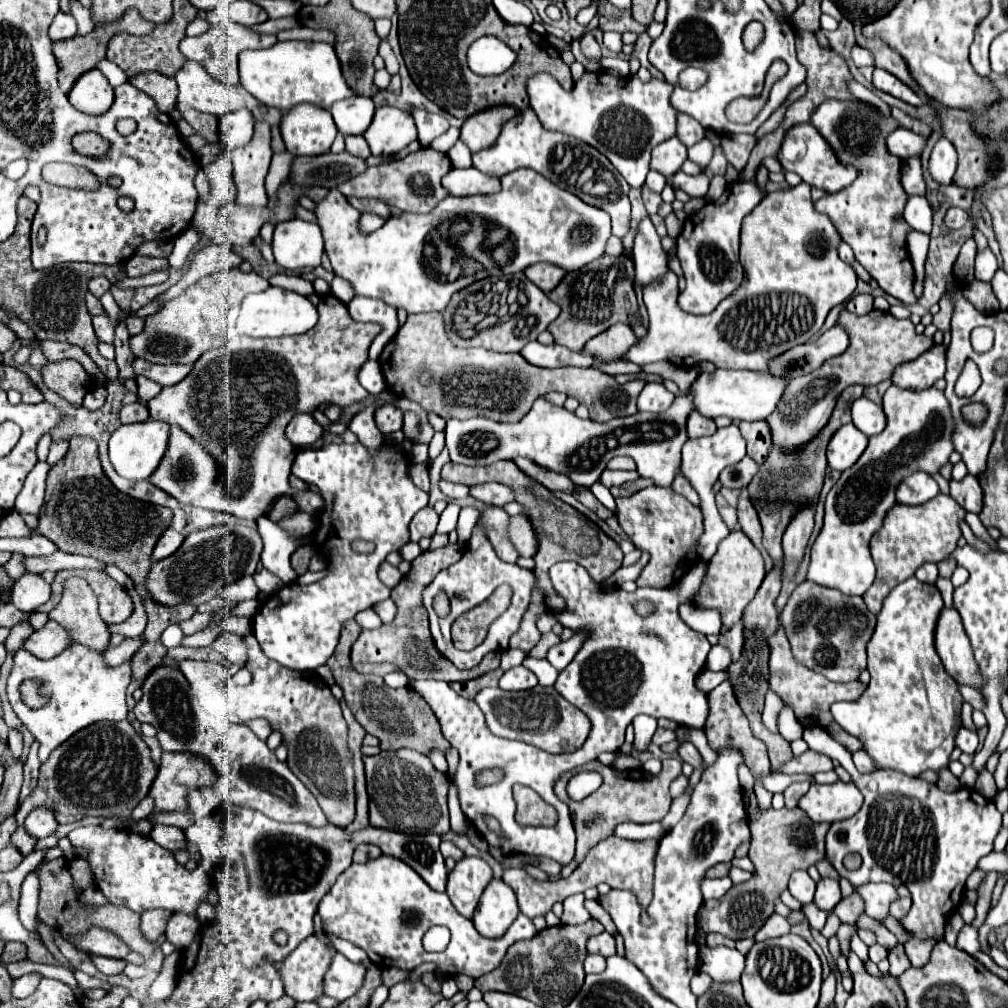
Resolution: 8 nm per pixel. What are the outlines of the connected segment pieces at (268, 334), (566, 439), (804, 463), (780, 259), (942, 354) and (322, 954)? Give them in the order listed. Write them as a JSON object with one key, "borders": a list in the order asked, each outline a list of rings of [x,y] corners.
{"borders":[[[[270,286],[264,292],[250,294],[244,298],[242,308],[240,308],[240,324],[242,332],[252,338],[278,338],[278,336],[296,336],[304,334],[318,322],[318,312],[316,306],[306,298],[296,292]]],[[[680,394],[672,406],[660,414],[636,412],[628,418],[614,418],[606,424],[598,424],[594,420],[582,420],[574,412],[538,398],[532,410],[520,422],[512,424],[488,418],[448,420],[446,448],[450,450],[450,460],[464,466],[488,466],[498,460],[516,460],[524,456],[542,468],[568,476],[574,484],[584,488],[590,488],[600,478],[608,460],[614,456],[630,456],[636,462],[640,478],[652,478],[656,486],[670,486],[680,466],[680,450],[688,440],[686,418],[692,410],[692,398]]],[[[856,386],[846,388],[838,402],[836,408],[832,412],[830,422],[822,428],[822,432],[802,450],[792,452],[792,454],[784,454],[782,450],[772,450],[770,456],[766,458],[766,462],[760,466],[760,472],[754,476],[754,480],[748,486],[750,492],[750,500],[754,504],[754,508],[758,510],[762,528],[764,528],[764,548],[768,550],[768,554],[772,556],[774,562],[782,560],[782,534],[790,522],[790,518],[796,514],[796,510],[808,502],[808,500],[816,500],[824,482],[824,470],[826,470],[826,446],[830,442],[830,438],[834,436],[834,432],[850,422],[850,404],[856,400]]],[[[800,182],[794,188],[766,194],[742,222],[740,262],[744,266],[744,280],[740,288],[730,294],[712,314],[692,316],[678,306],[676,274],[668,269],[662,280],[656,280],[644,288],[644,304],[650,316],[650,328],[646,338],[630,348],[626,360],[634,364],[666,360],[674,366],[694,366],[702,360],[710,360],[718,368],[766,370],[768,360],[808,342],[822,328],[830,308],[846,302],[852,296],[858,278],[852,268],[838,258],[838,244],[840,234],[836,232],[830,218],[814,210],[810,200],[810,186],[806,182]]],[[[932,346],[920,358],[900,364],[892,374],[892,384],[904,390],[926,390],[936,380],[944,378],[946,372],[946,350],[944,346]]],[[[308,936],[280,964],[286,994],[294,1000],[316,1002],[324,996],[324,974],[336,950],[316,936]]]]}

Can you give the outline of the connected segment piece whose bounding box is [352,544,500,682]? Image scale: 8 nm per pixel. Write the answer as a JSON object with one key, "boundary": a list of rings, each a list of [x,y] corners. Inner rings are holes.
{"boundary":[[[448,544],[440,550],[426,550],[418,558],[412,560],[412,570],[408,576],[400,580],[396,588],[392,588],[392,600],[398,606],[398,614],[392,624],[382,624],[378,630],[364,630],[358,640],[352,646],[352,664],[358,662],[390,662],[396,664],[408,678],[418,680],[444,680],[444,682],[466,682],[472,678],[478,678],[490,670],[496,670],[500,666],[500,654],[498,652],[488,653],[484,660],[472,668],[472,670],[458,670],[448,658],[444,658],[434,642],[428,628],[428,614],[422,606],[422,588],[432,582],[432,578],[444,568],[454,562],[458,562],[462,556],[462,548],[458,544]]]}

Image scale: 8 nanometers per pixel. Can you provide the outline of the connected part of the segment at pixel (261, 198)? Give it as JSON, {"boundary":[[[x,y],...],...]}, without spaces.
{"boundary":[[[254,118],[254,122],[256,122],[256,130],[254,130],[252,142],[232,152],[234,182],[238,188],[236,200],[238,204],[264,206],[268,202],[268,196],[264,190],[264,176],[268,172],[270,158],[272,158],[270,126],[258,118]]]}

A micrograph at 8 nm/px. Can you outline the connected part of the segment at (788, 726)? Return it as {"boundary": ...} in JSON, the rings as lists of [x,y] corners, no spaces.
{"boundary":[[[784,706],[782,714],[780,714],[780,720],[778,720],[778,726],[780,726],[780,734],[782,734],[788,742],[792,742],[792,740],[796,740],[796,738],[802,738],[804,728],[802,728],[802,724],[798,722],[798,718],[794,716],[792,708]]]}

